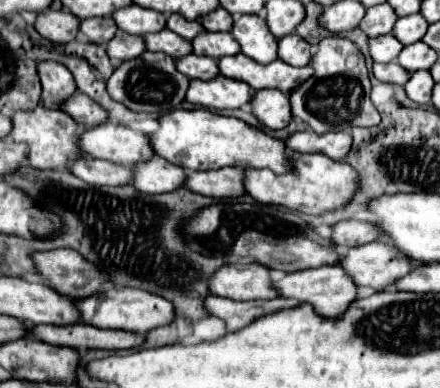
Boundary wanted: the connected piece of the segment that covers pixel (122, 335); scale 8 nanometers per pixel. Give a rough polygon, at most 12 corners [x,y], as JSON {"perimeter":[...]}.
{"perimeter":[[33,326],[37,340],[73,348],[135,348],[143,336],[127,330]]}

